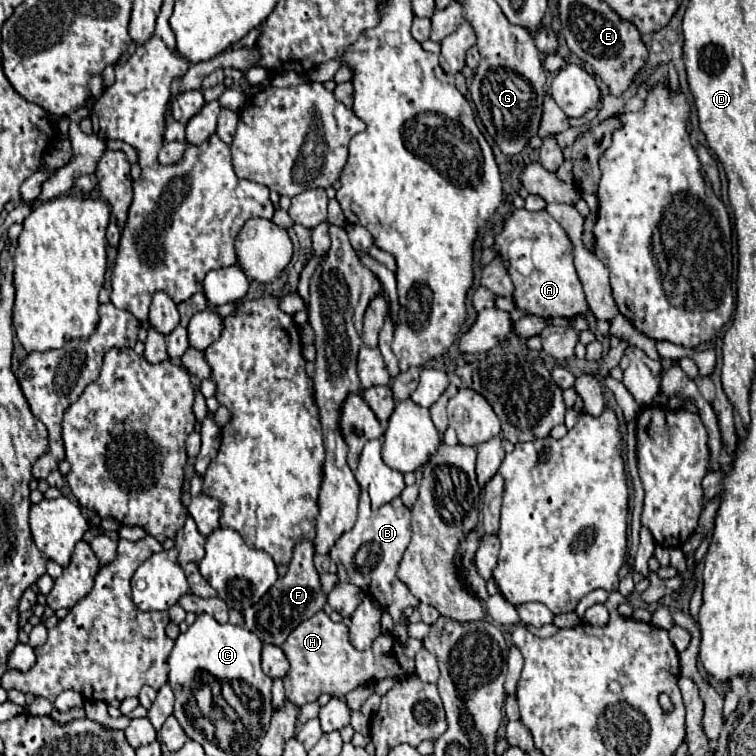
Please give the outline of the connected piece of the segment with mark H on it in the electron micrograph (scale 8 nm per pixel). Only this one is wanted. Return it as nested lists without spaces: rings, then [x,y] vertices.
[[[318,611],[314,617],[302,621],[280,647],[290,661],[290,671],[284,675],[286,699],[296,705],[316,701],[322,693],[330,693],[332,697],[344,699],[346,693],[364,683],[380,681],[384,677],[402,679],[406,675],[412,675],[414,671],[414,659],[408,659],[404,655],[402,645],[394,637],[382,633],[374,641],[372,649],[356,651],[350,645],[348,627],[344,623],[330,621],[324,611]]]

